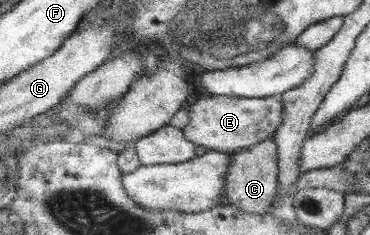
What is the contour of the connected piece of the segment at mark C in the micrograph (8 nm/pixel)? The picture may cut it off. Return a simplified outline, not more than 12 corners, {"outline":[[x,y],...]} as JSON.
{"outline":[[274,138],[231,154],[227,199],[274,212],[280,184]]}

